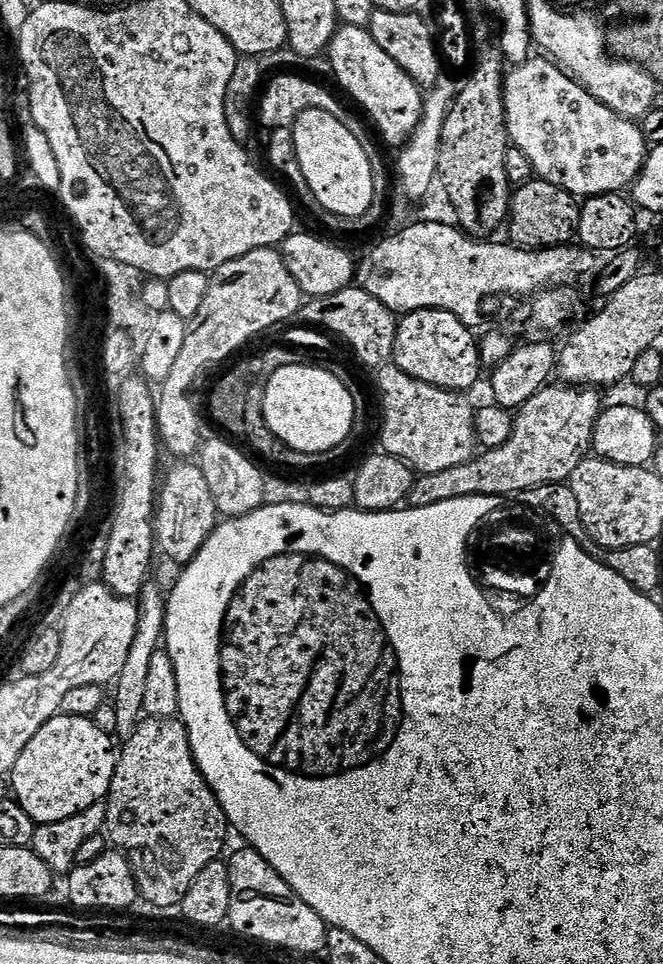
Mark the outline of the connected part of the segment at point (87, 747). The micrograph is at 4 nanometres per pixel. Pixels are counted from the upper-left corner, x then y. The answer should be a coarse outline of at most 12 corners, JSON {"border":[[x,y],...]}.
{"border":[[87,716],[30,738],[10,788],[36,825],[107,797],[118,752]]}

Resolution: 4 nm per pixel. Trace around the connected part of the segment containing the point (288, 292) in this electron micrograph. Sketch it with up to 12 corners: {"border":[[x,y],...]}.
{"border":[[276,248],[211,273],[158,388],[165,449],[202,447],[196,375],[295,317],[298,282]]}

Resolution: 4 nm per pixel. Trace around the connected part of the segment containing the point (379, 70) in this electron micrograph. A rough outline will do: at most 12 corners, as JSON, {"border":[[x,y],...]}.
{"border":[[337,28],[326,56],[385,142],[405,145],[420,85],[367,28]]}

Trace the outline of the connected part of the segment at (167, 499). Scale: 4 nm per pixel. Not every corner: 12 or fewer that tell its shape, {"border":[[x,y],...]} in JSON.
{"border":[[199,463],[163,477],[156,542],[180,566],[216,529]]}

